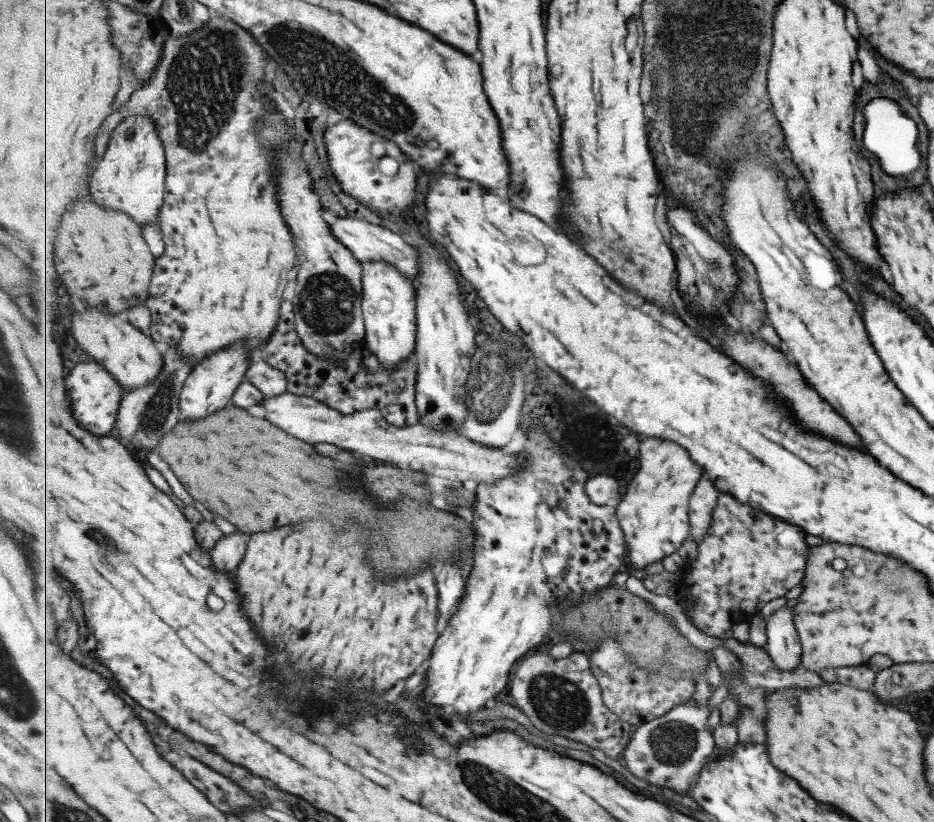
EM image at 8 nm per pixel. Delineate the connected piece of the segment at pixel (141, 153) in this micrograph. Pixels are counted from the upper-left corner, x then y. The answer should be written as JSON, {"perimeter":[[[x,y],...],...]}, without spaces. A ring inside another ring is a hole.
{"perimeter":[[[147,113],[128,116],[115,128],[107,153],[97,162],[90,179],[90,192],[96,204],[125,212],[143,228],[146,223],[160,222],[159,217],[166,198],[167,174],[166,149],[153,117]]]}

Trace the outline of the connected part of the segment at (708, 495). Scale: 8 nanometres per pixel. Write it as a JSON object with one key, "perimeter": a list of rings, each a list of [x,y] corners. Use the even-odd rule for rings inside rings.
{"perimeter":[[[703,474],[701,482],[697,484],[695,492],[689,498],[689,524],[691,524],[691,537],[694,540],[703,540],[713,522],[713,510],[717,506],[721,491]]]}

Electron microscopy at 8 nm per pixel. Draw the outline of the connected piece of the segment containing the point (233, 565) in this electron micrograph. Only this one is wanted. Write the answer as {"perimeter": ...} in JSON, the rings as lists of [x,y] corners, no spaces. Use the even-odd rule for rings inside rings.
{"perimeter":[[[240,530],[221,538],[211,550],[211,559],[217,571],[235,571],[239,568],[247,554],[249,540],[250,534]]]}

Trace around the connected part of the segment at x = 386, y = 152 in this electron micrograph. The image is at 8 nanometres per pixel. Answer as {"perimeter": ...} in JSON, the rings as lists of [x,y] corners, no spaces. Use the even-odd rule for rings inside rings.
{"perimeter":[[[341,116],[337,124],[327,126],[325,130],[329,164],[334,171],[333,174],[341,183],[343,191],[349,193],[363,202],[373,211],[381,214],[401,214],[410,208],[417,196],[417,174],[421,170],[413,160],[403,153],[403,150],[393,141],[386,140],[381,136],[371,132],[368,128],[363,128],[349,118]],[[387,156],[395,159],[399,164],[399,169],[395,176],[385,176],[379,170],[381,158]]]}

